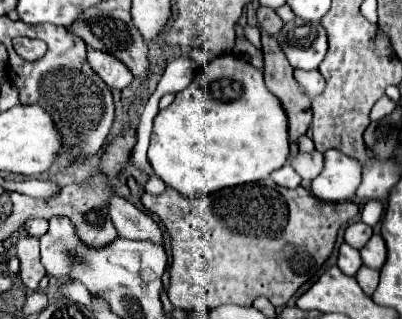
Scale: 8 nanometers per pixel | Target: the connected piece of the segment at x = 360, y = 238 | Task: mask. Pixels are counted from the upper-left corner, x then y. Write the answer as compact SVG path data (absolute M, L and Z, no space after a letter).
M355 222L355 224L349 224L347 230L345 230L345 242L353 248L363 248L367 244L367 240L371 238L373 230L371 226L363 224L363 222Z

